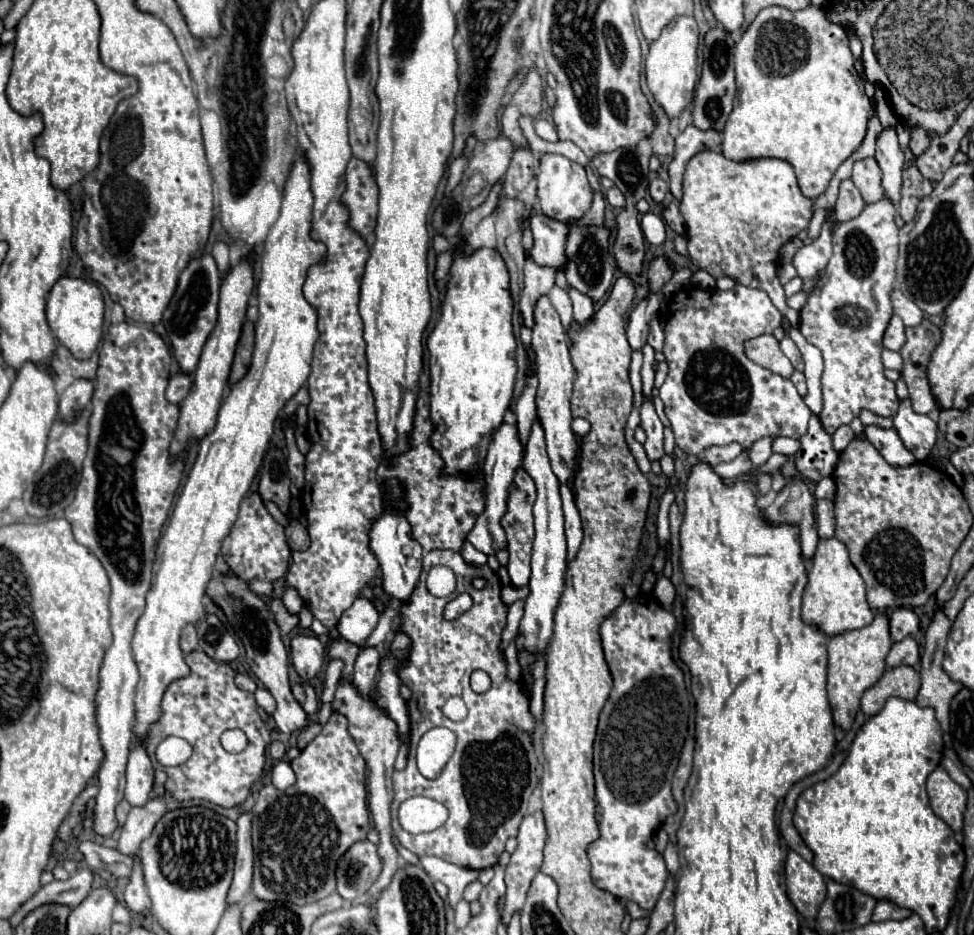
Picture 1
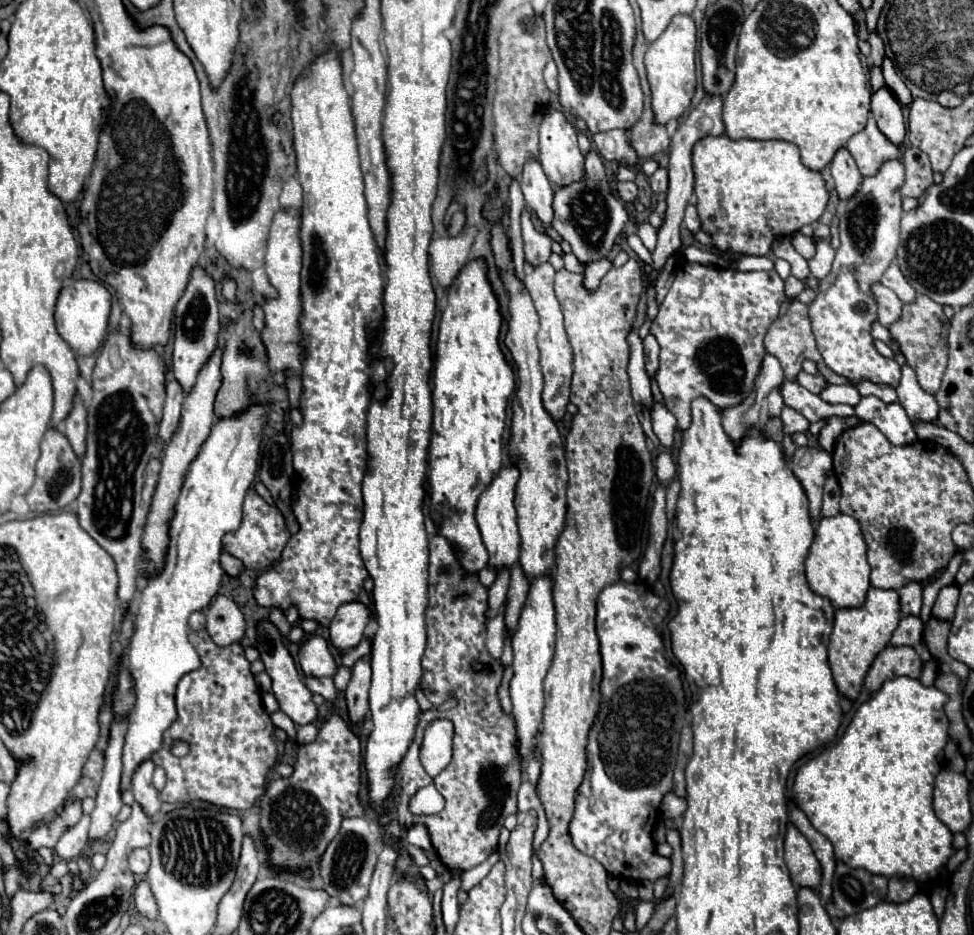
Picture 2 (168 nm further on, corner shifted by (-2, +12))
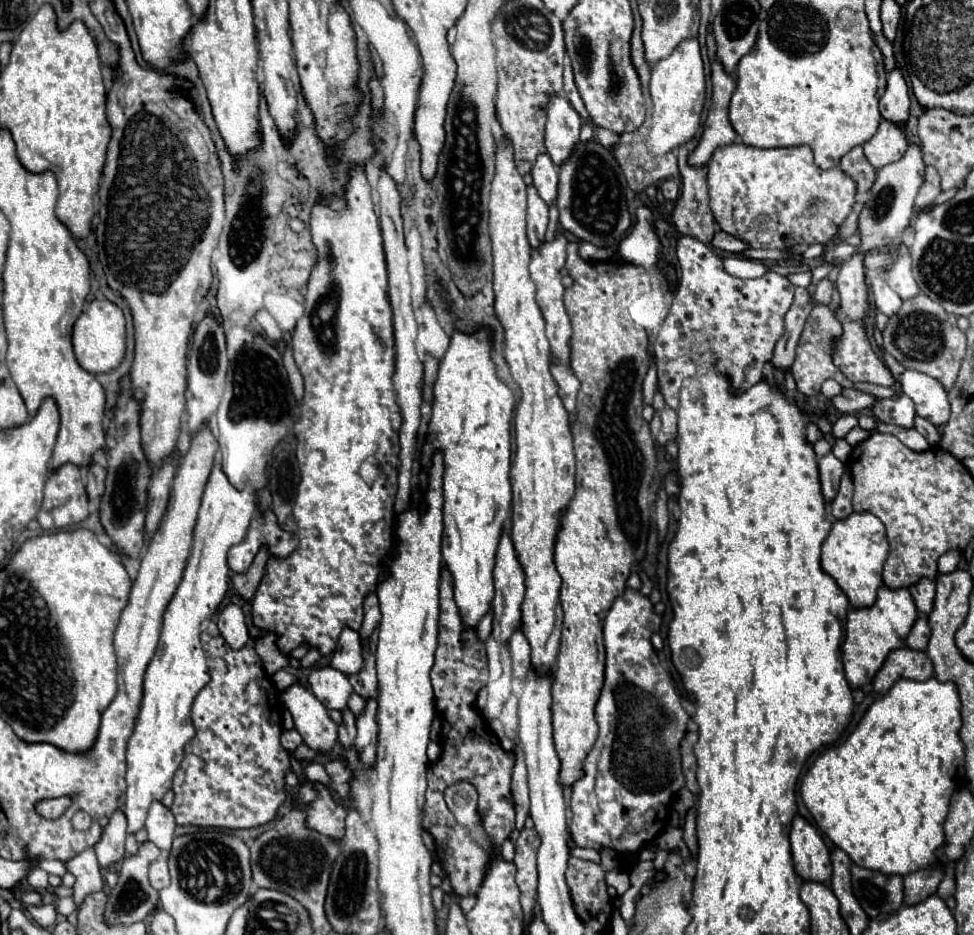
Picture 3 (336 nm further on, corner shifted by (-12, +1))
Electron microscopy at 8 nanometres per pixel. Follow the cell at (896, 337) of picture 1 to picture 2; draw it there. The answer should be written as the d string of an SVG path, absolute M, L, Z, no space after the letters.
M875 284L873 294L875 294L875 300L879 304L879 322L885 328L889 328L891 324L895 324L899 320L903 302L897 298L897 294L893 290L885 288L883 284Z

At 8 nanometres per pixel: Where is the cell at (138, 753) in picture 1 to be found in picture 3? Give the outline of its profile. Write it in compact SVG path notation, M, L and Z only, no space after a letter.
M155 801L149 809L147 823L145 823L149 841L155 843L159 849L169 851L173 837L175 837L175 827L177 827L177 823L173 819L173 813L167 807L163 807L163 803Z

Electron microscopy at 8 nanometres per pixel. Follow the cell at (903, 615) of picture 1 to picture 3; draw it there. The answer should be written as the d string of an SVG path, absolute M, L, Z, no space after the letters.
M923 577L921 581L917 581L917 585L911 585L909 587L913 599L915 599L915 605L921 613L931 613L933 609L933 599L935 599L935 583L929 581L927 577Z

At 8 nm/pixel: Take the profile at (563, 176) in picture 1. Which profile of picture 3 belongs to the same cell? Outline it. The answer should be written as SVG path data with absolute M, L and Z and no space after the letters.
M549 95L545 123L545 147L555 165L569 159L573 147L579 141L581 117L563 95Z

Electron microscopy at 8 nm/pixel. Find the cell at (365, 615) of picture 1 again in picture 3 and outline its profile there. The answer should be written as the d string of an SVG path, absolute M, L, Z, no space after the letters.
M345 627L341 637L339 637L337 649L333 653L331 667L345 673L345 675L359 673L359 669L363 667L363 655L361 653L363 653L363 647L361 647L359 633Z

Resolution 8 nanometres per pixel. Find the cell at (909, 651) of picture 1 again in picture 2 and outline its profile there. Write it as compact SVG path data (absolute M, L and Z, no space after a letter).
M917 616L901 618L897 630L893 632L891 646L911 646L915 648L923 638L923 624Z

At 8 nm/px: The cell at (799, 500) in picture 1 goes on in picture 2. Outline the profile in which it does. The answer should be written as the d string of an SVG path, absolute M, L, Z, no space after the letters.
M797 448L791 462L793 474L801 482L807 498L809 498L809 512L811 518L819 518L821 514L821 496L825 484L825 472L831 470L831 458L821 448Z

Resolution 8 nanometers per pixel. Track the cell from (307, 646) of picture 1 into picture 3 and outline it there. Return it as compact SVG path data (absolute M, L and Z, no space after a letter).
M323 667L323 669L315 669L309 675L309 685L313 695L331 711L331 709L339 709L343 711L347 707L347 701L353 693L351 683L347 681L347 677L333 669L333 667Z

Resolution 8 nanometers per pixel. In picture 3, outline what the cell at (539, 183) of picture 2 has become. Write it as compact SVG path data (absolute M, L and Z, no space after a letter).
M541 153L537 157L537 163L533 167L533 185L537 187L541 199L547 205L553 205L557 199L557 175L559 175L559 167L553 165L551 157L547 153Z

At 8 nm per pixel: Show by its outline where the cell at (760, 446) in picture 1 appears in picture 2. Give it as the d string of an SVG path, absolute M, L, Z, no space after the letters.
M783 408L781 412L781 422L783 422L783 434L795 434L795 432L807 432L809 422L795 410Z

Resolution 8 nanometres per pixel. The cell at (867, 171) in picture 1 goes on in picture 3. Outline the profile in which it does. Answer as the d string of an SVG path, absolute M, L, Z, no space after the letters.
M883 119L877 133L863 145L865 157L877 169L885 167L887 163L899 161L909 145L905 135L905 125L897 125Z

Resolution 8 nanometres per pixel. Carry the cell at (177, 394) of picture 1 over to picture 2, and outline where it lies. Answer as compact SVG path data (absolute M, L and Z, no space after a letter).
M169 380L167 382L167 398L165 398L165 408L163 408L163 420L159 424L159 438L167 444L171 434L175 432L177 424L179 424L179 416L181 416L181 404L183 404L183 388L179 386L179 382Z

